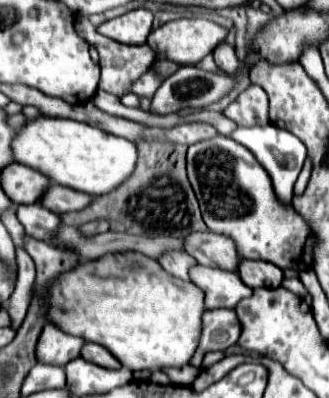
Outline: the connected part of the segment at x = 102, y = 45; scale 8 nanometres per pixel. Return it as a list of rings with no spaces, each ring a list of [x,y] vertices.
[[[79,16],[77,22],[75,22],[75,30],[77,34],[91,46],[95,46],[95,50],[99,52],[99,66],[101,66],[101,82],[99,82],[99,88],[105,90],[105,92],[111,92],[115,96],[123,96],[125,94],[125,88],[137,80],[145,70],[151,68],[151,64],[155,62],[155,52],[151,50],[151,46],[147,44],[141,44],[141,46],[129,46],[129,44],[121,44],[121,42],[115,42],[103,34],[99,34],[95,30],[95,26],[85,18],[85,16]]]

